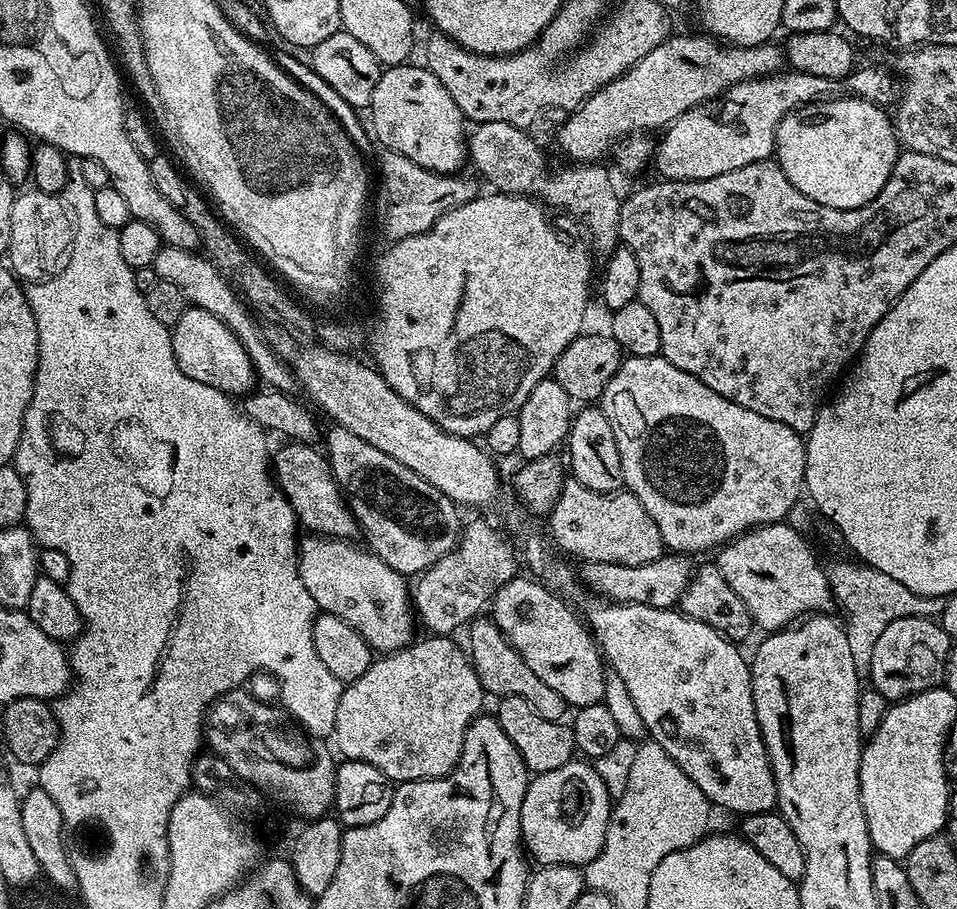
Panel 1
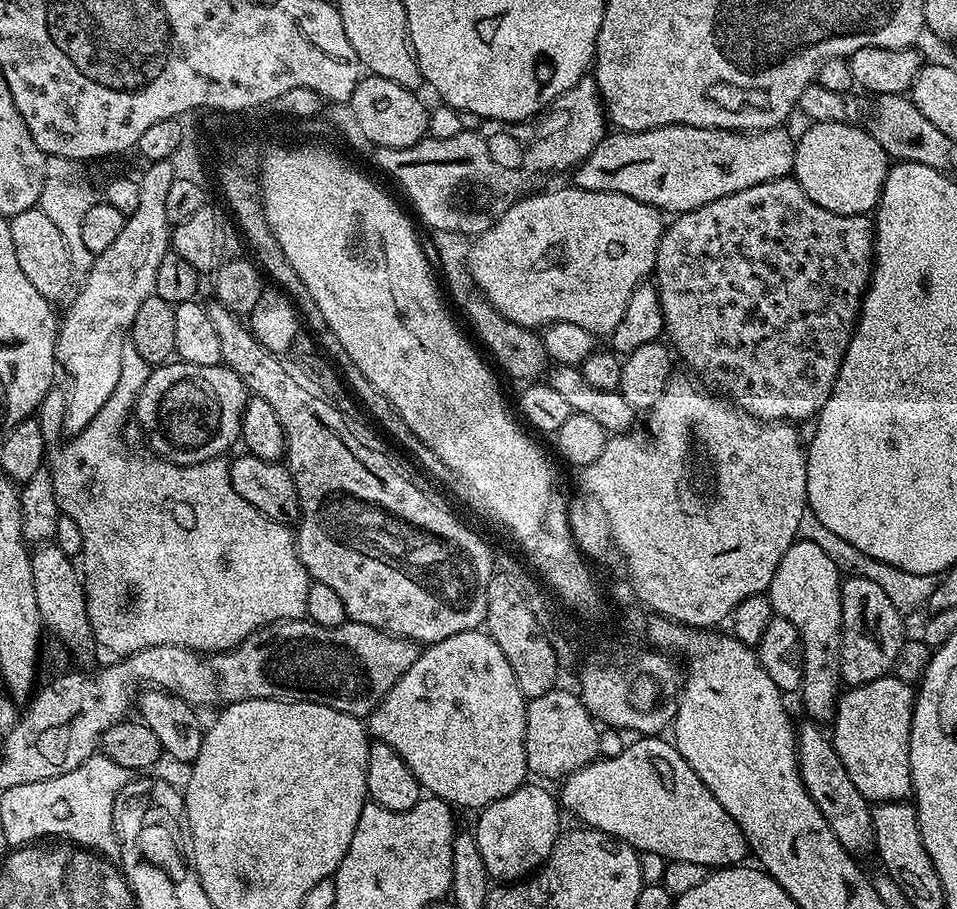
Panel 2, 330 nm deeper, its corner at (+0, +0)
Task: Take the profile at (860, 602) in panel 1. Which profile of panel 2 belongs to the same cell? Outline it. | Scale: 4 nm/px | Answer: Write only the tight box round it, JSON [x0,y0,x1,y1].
[799,514,940,614]

